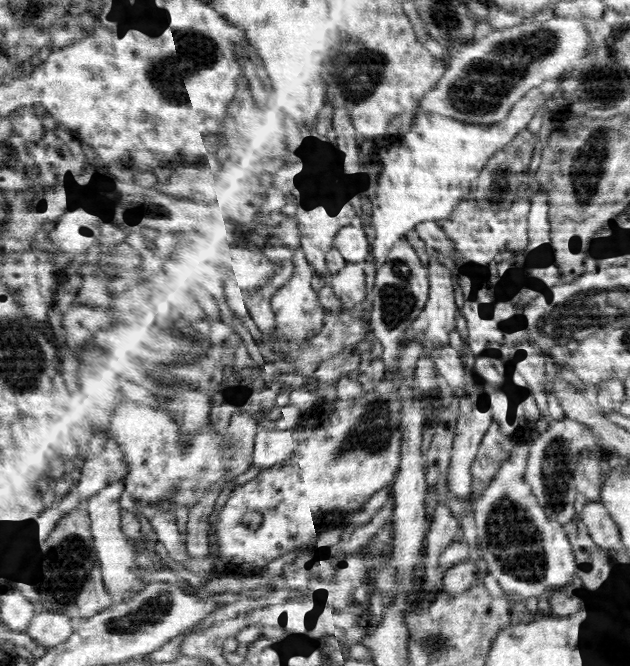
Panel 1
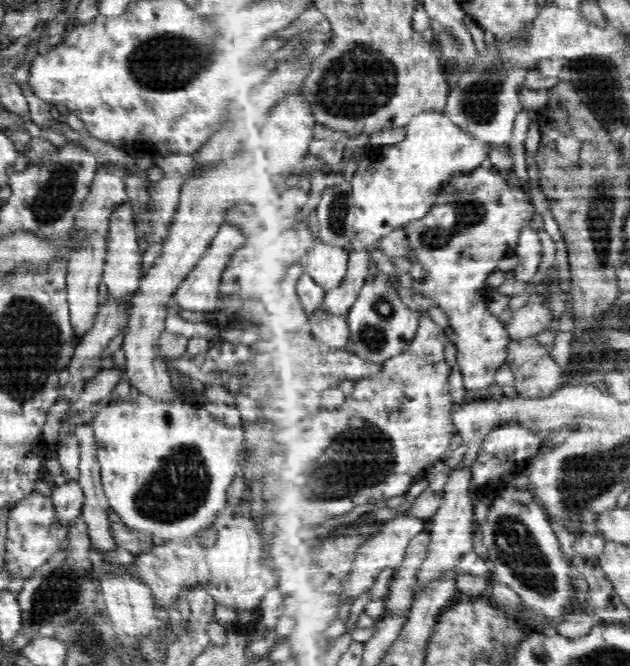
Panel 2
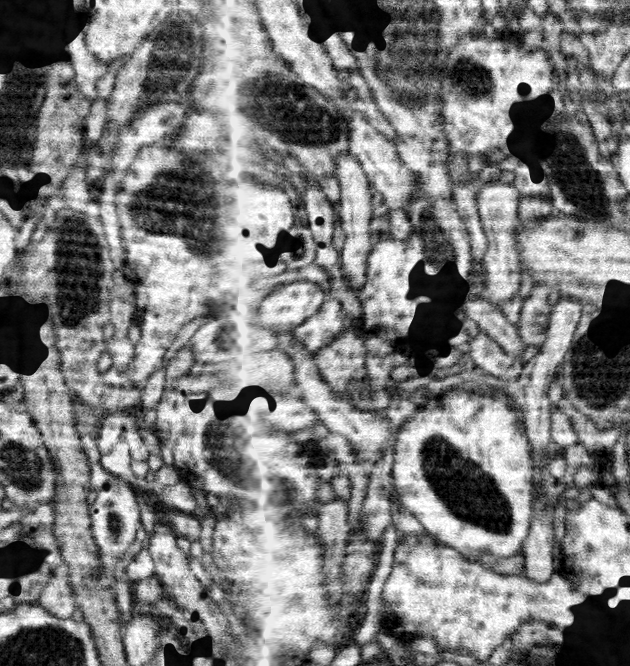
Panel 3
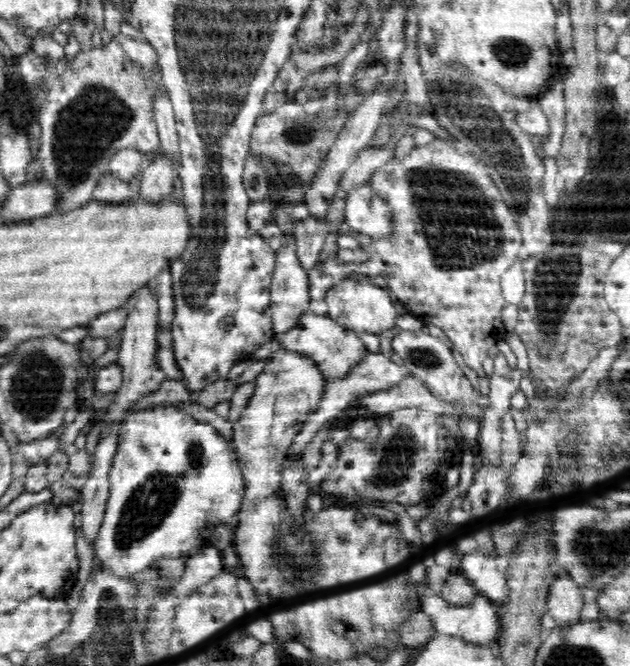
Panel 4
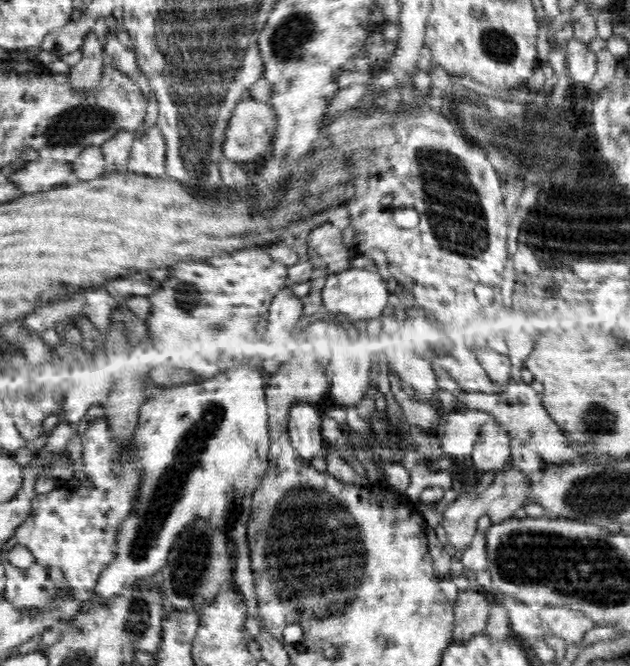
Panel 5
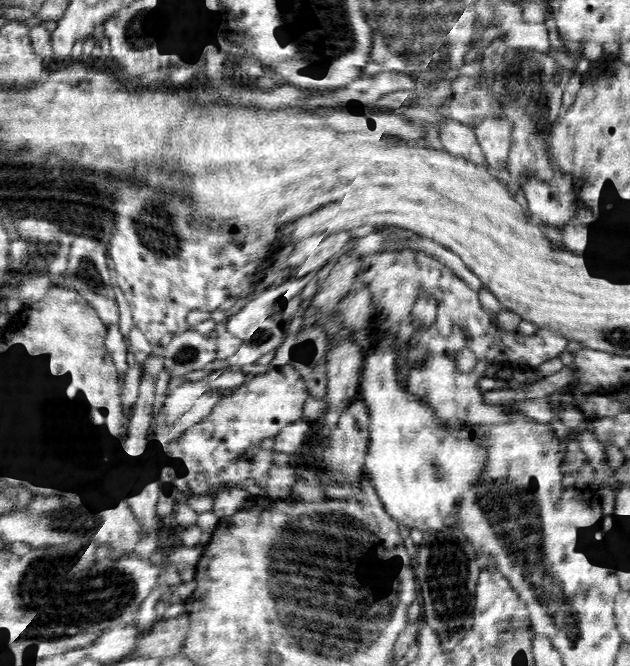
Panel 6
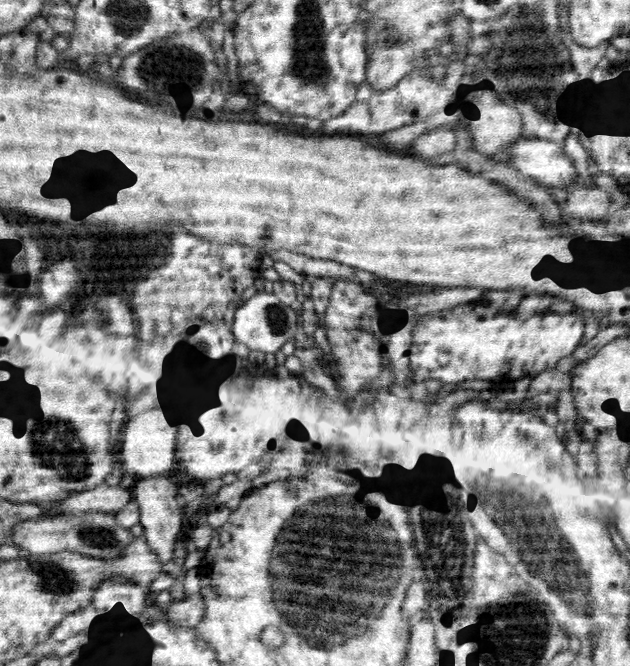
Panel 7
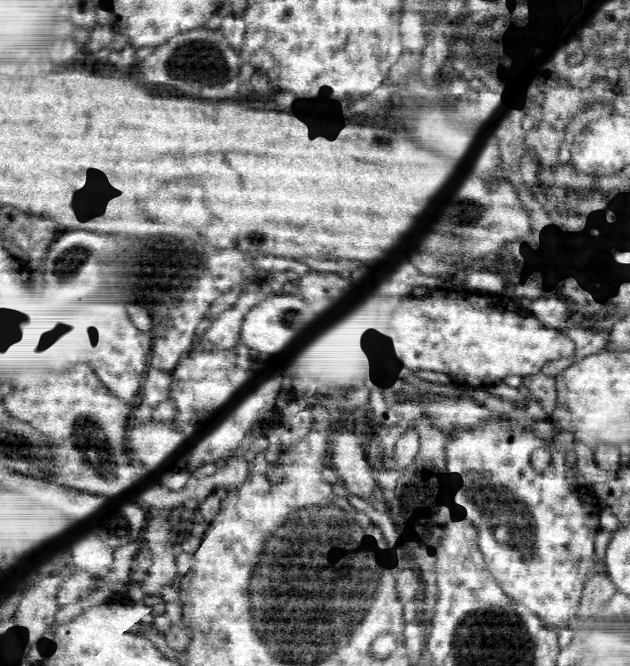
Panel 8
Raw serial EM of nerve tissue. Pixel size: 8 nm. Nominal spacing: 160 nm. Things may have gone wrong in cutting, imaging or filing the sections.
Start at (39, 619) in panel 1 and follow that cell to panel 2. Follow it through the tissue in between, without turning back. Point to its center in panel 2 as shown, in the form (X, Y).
(49, 654)

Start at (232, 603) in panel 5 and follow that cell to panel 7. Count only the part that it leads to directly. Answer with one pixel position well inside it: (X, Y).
(421, 654)

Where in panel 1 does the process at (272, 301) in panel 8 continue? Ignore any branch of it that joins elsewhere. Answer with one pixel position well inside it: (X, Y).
(353, 244)

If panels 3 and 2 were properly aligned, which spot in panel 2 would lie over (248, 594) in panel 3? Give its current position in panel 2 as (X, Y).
(376, 584)

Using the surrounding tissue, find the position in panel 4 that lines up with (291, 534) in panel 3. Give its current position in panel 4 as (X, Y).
(329, 537)

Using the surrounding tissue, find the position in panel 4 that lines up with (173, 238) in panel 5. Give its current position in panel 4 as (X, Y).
(189, 240)

